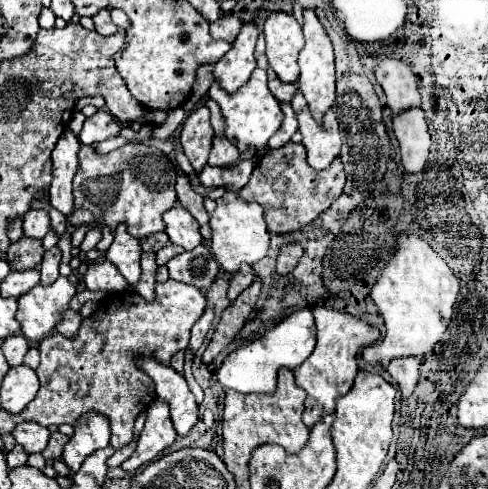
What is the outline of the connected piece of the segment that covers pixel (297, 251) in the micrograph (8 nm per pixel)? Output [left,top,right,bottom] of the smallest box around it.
[276,243,302,275]

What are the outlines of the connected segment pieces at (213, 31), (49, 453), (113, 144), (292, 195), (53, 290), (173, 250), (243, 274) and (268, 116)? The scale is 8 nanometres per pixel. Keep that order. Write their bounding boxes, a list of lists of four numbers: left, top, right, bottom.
[[210,15,242,43],[42,431,68,459],[92,137,126,153],[238,143,346,233],[16,277,76,343],[156,243,182,265],[228,265,254,301],[208,69,282,149]]

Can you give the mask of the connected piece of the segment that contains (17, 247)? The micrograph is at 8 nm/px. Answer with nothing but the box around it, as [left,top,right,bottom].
[8,237,44,271]

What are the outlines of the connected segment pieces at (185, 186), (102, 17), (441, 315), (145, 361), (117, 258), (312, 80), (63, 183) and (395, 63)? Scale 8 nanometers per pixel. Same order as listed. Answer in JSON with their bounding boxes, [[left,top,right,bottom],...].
[[176,169,210,243],[92,9,116,35],[362,233,460,365],[136,357,198,435],[106,223,140,285],[298,9,336,121],[50,129,78,215],[374,59,420,113]]

